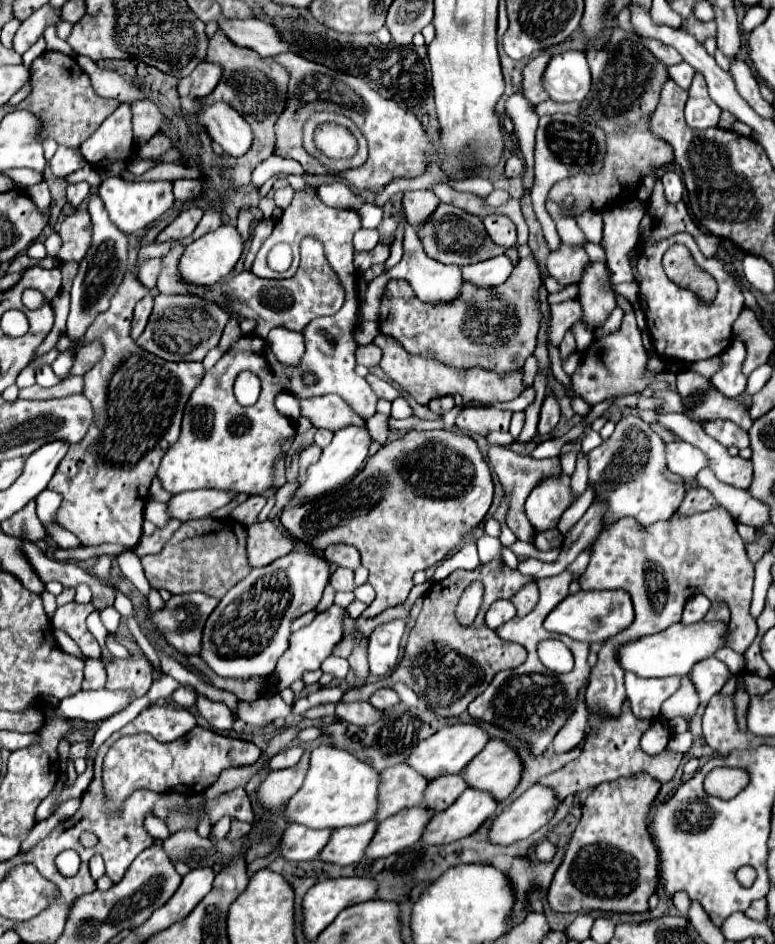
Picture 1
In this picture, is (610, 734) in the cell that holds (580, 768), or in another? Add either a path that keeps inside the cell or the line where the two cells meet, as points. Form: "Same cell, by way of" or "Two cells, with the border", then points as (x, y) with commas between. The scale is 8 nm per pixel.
Same cell, by way of (591, 749)

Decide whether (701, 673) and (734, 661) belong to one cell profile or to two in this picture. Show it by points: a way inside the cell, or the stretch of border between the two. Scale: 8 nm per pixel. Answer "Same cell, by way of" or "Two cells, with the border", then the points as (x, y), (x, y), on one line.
Two cells, with the border (713, 657), (725, 663), (725, 665), (727, 665), (727, 667), (729, 668), (729, 671), (731, 671), (731, 673)

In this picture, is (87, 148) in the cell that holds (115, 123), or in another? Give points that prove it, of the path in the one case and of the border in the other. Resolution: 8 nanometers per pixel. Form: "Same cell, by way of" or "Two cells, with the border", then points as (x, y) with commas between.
Same cell, by way of (106, 140)

